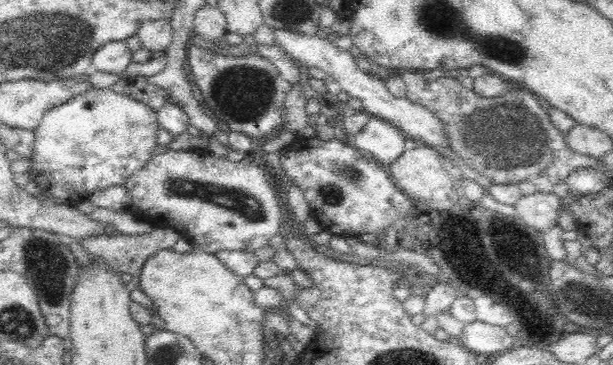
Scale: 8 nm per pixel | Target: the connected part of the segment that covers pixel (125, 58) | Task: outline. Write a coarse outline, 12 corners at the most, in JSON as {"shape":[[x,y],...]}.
{"shape":[[125,41],[110,42],[92,56],[92,71],[120,74],[132,63]]}

